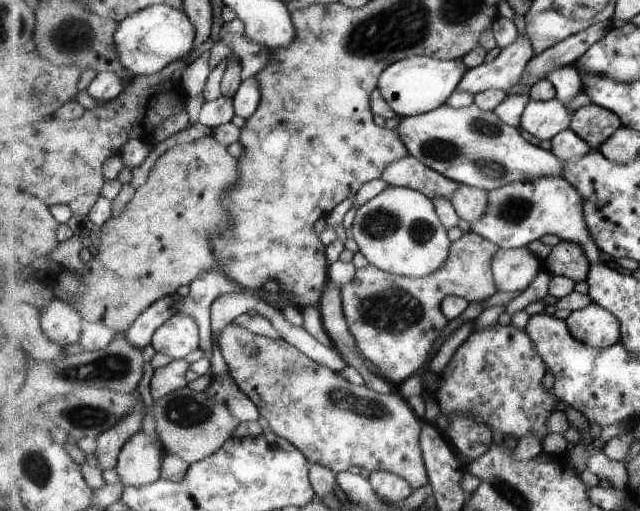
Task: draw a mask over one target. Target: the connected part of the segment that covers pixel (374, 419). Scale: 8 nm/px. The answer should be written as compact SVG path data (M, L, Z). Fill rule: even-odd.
M236 323L226 325L222 333L214 339L218 339L218 347L228 365L228 374L232 375L238 387L258 405L260 413L269 422L270 430L295 444L311 463L322 463L336 474L352 466L363 467L370 473L380 469L392 471L408 479L414 490L430 484L420 447L423 420L410 409L410 405L399 392L382 394L366 385L353 385L340 377L338 372L310 359L288 341L256 335Z

